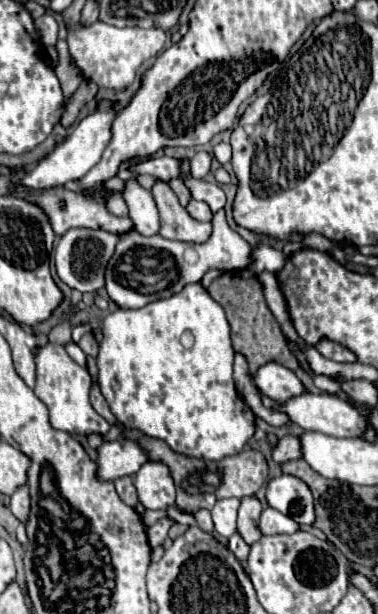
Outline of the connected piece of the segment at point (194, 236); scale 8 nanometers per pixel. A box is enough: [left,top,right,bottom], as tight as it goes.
[153,182,211,242]

